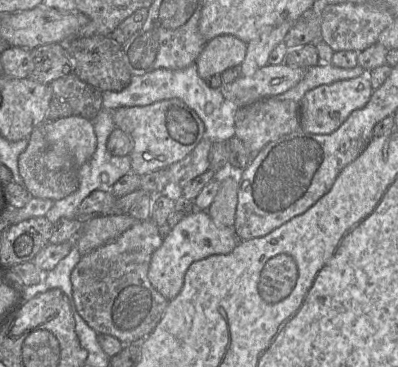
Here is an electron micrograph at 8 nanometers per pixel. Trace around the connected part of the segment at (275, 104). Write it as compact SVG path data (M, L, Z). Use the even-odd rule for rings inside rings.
M267 97L238 109L235 116L235 135L256 155L269 143L301 129L300 106L292 100L278 101Z

